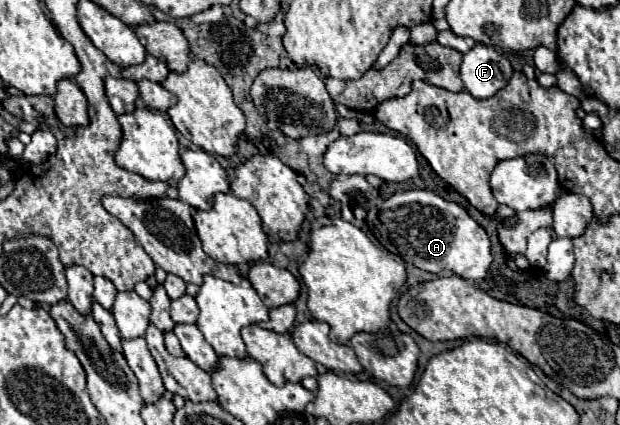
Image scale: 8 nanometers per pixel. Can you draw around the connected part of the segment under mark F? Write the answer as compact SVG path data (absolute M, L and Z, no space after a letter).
M477 43L473 49L463 53L459 75L465 89L475 99L487 99L507 85L513 69L509 61L493 47Z

